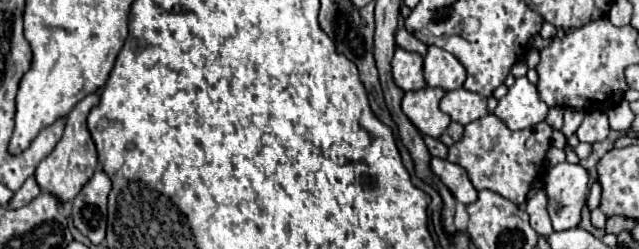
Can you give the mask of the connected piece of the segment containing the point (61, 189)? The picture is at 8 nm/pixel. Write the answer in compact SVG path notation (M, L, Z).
M89 94L85 96L67 116L67 126L65 126L65 132L61 136L61 140L57 142L57 146L53 148L53 152L37 166L37 172L35 172L35 180L37 184L55 194L57 198L61 198L63 202L69 202L75 198L75 194L79 194L79 190L83 188L83 184L91 178L91 174L95 172L97 164L99 164L99 158L97 158L97 148L95 148L95 142L89 134L89 128L87 128L87 114L93 106L99 104L99 94Z

